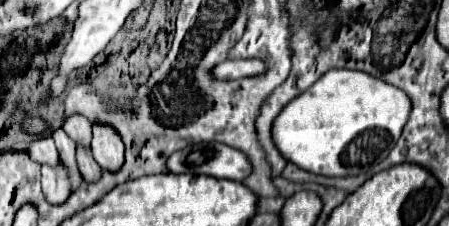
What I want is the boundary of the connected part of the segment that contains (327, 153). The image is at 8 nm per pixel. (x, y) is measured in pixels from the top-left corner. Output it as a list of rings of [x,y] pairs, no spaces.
[[[329,70],[309,90],[293,98],[273,122],[273,140],[279,152],[303,170],[325,176],[357,176],[371,164],[383,162],[397,144],[405,122],[409,120],[411,102],[401,88],[359,70]]]

